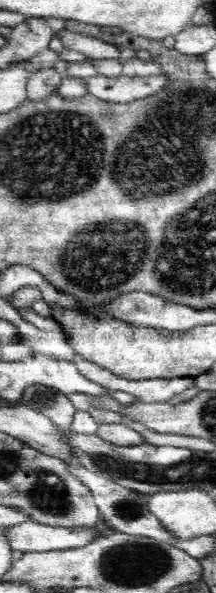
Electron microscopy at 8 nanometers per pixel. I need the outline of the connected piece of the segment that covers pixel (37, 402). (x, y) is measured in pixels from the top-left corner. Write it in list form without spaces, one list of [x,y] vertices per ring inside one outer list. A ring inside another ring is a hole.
[[[39,383],[28,385],[24,389],[20,403],[48,416],[59,429],[69,429],[77,410],[68,394]]]

